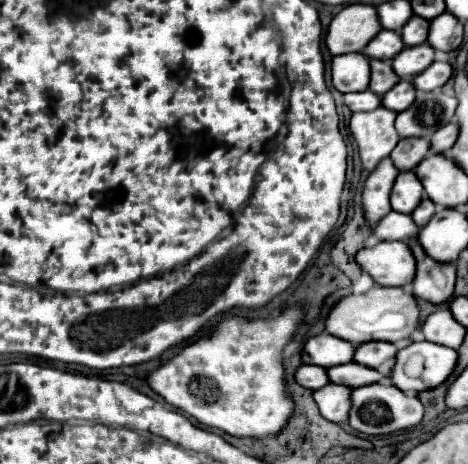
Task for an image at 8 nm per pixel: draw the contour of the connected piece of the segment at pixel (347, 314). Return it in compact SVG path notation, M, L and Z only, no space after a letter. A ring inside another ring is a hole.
M373 286L373 288L371 288L367 294L361 294L361 296L355 296L355 294L351 294L351 296L343 298L343 300L341 300L341 302L339 302L339 304L337 304L333 310L331 310L331 314L329 314L327 322L325 322L325 326L327 326L327 332L329 332L329 334L333 334L333 336L337 336L337 338L343 338L343 340L349 340L351 344L363 344L363 342L369 342L369 340L385 340L385 342L395 342L395 340L399 340L399 338L407 338L407 336L409 336L409 334L411 334L411 332L417 328L417 324L419 324L419 304L417 304L415 296L413 296L413 294L407 294L407 292L403 292L403 288L385 288L385 286ZM393 310L395 310L395 312L403 312L403 314L409 318L409 324L407 324L407 328L405 328L405 330L401 330L401 332L391 332L391 334L363 334L363 332L361 332L361 330L355 326L355 324L359 324L359 322L377 322L377 320L379 320L379 318L381 318L385 312L393 312Z

